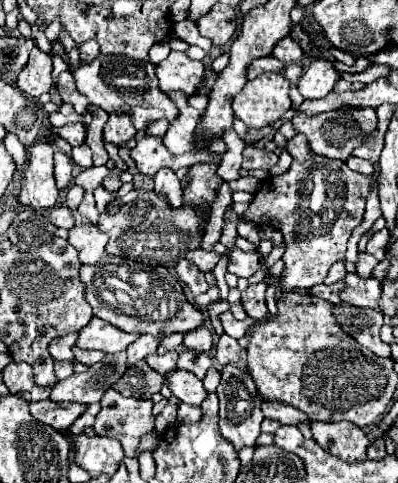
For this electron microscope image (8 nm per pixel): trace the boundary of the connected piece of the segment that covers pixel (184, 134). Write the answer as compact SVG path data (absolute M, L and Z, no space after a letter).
M169 92L167 94L173 104L179 110L179 120L173 122L165 134L165 146L169 148L169 152L175 156L185 154L185 152L193 152L193 142L197 138L197 126L203 118L203 112L195 110L189 106L187 102L187 94L185 92Z

